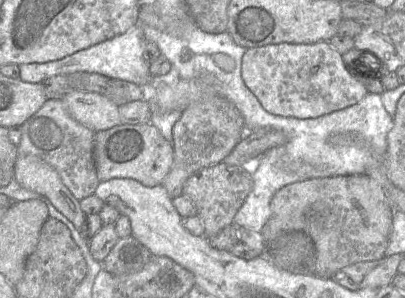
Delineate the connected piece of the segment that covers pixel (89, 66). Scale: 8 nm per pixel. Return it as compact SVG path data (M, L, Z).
M136 25L123 34L79 50L62 59L44 63L20 64L20 79L29 83L42 83L56 75L70 75L75 72L101 74L111 79L119 79L138 85L152 85L149 64L143 58L145 35Z

